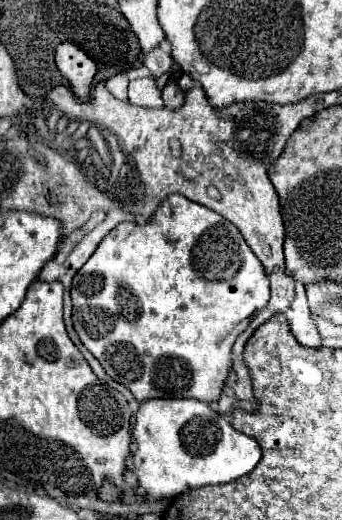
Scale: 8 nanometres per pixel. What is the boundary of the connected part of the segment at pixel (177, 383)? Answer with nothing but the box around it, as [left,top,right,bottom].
[72,193,270,403]

